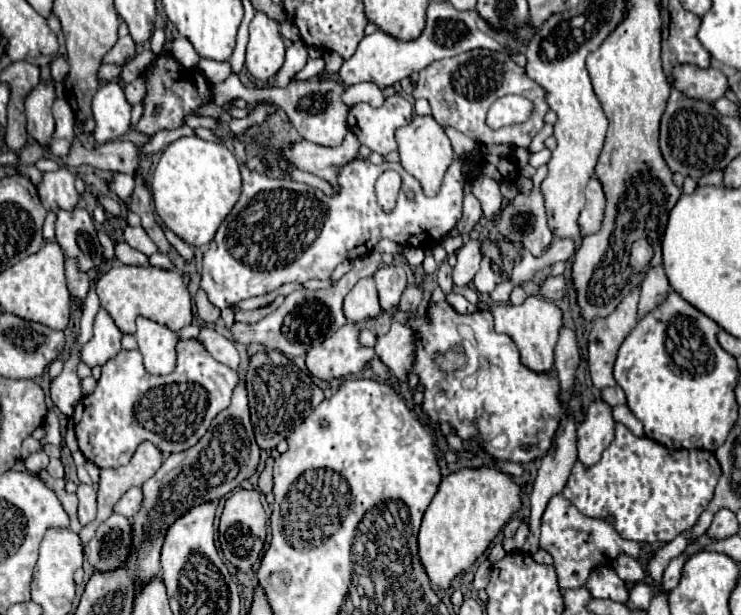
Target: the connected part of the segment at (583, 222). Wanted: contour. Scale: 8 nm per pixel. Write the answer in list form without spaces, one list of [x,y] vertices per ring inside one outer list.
[[[595,176],[587,184],[585,198],[587,202],[583,212],[579,214],[579,228],[581,228],[581,234],[593,234],[601,228],[603,210],[605,210],[605,196],[601,190],[601,182],[597,182]]]

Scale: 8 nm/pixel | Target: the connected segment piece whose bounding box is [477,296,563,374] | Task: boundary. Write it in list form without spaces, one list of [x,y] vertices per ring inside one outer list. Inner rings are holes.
[[[529,296],[521,306],[513,306],[513,304],[485,304],[479,302],[477,308],[487,310],[495,316],[495,330],[501,334],[509,334],[513,338],[513,342],[519,348],[521,354],[521,362],[533,370],[533,372],[549,372],[553,368],[553,348],[557,342],[557,332],[563,326],[563,318],[561,318],[561,310],[539,296]]]

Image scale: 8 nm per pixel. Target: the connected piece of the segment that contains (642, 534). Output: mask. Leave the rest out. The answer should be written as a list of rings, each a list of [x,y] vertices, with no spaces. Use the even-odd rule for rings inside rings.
[[[624,424],[615,425],[616,436],[605,448],[601,462],[583,468],[579,462],[561,492],[585,516],[615,516],[617,532],[633,542],[671,542],[691,530],[713,498],[721,466],[707,450],[667,450],[665,446],[635,436]]]

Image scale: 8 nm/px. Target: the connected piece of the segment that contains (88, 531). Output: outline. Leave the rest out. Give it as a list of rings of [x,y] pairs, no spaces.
[[[141,442],[127,466],[101,470],[101,480],[97,490],[97,518],[93,524],[83,526],[83,530],[79,532],[83,544],[87,544],[89,538],[93,538],[95,528],[113,514],[113,506],[117,504],[117,500],[131,486],[143,486],[143,482],[157,472],[161,462],[163,462],[161,452],[151,442]]]

